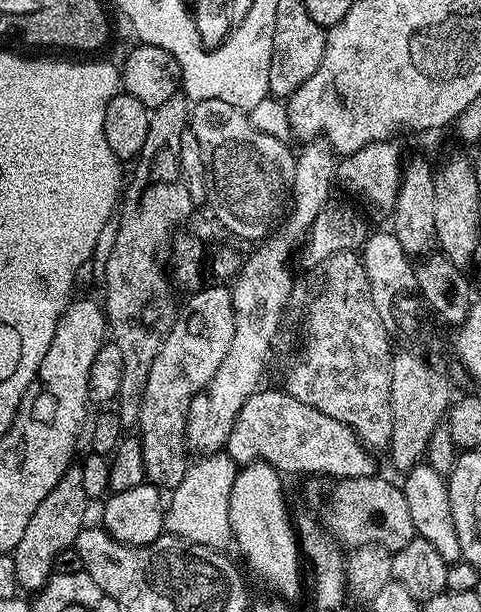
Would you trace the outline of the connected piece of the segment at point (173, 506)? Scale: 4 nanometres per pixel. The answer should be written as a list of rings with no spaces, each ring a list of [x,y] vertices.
[[[227,454],[201,456],[186,469],[185,475],[171,490],[165,508],[164,529],[167,534],[208,546],[210,549],[223,550],[230,545],[233,533],[228,519],[228,503],[231,499],[232,483],[235,482],[237,468]]]

